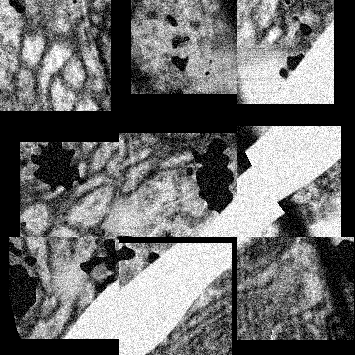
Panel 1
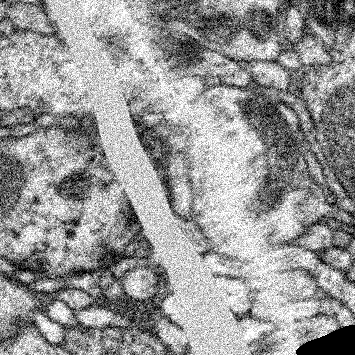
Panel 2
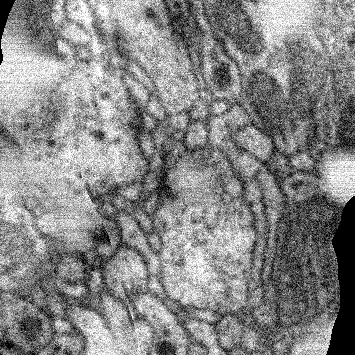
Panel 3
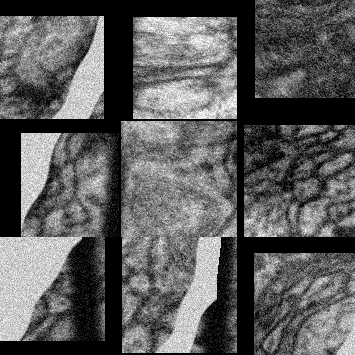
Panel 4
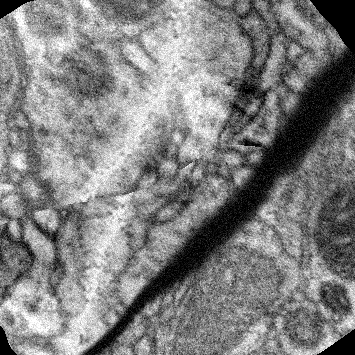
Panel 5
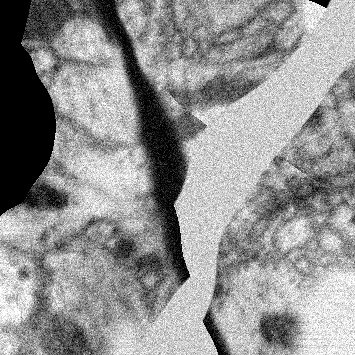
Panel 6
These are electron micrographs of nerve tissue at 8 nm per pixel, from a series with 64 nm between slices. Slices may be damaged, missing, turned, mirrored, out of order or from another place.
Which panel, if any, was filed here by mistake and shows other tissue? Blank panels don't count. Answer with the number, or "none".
6

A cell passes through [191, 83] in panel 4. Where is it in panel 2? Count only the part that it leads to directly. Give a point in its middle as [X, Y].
[229, 293]

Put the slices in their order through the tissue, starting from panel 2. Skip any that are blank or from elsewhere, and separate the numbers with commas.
2, 1, 5, 3, 4

